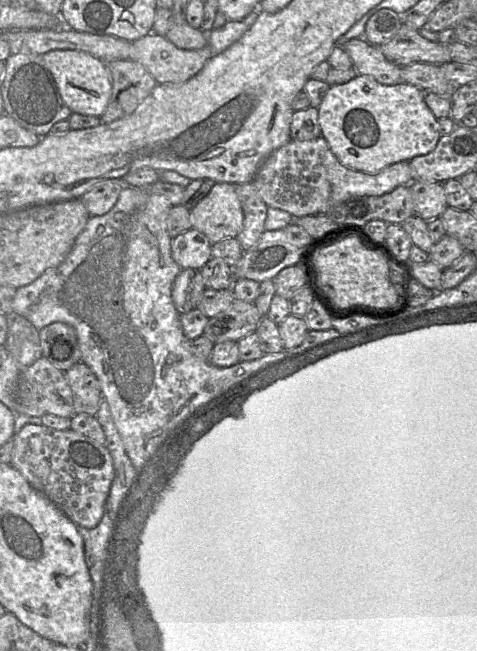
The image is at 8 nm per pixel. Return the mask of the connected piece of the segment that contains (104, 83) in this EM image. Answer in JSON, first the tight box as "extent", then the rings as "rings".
{"extent":[42,50,112,117],"rings":[[[53,50],[42,55],[62,100],[72,113],[101,117],[111,97],[112,82],[107,63],[79,50]]]}

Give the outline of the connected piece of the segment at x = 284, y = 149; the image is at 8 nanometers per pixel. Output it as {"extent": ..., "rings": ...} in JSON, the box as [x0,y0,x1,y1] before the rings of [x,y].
{"extent":[254,136,413,218],"rings":[[[323,136],[313,140],[300,141],[291,139],[288,143],[272,152],[260,165],[254,180],[259,195],[268,205],[289,212],[295,218],[328,214],[336,205],[358,196],[381,196],[401,185],[413,181],[409,161],[401,161],[385,167],[378,173],[366,173],[344,166],[331,151]]]}

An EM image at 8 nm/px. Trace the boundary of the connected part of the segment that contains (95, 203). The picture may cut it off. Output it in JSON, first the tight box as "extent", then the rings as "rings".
{"extent":[80,179,124,216],"rings":[[[107,179],[85,192],[80,199],[90,216],[100,216],[115,205],[124,185],[122,179]]]}

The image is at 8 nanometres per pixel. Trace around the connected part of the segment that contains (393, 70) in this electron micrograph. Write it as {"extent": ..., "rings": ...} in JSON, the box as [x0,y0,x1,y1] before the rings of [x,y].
{"extent":[342,39,403,85],"rings":[[[351,39],[342,48],[350,56],[358,74],[373,76],[385,85],[403,83],[401,67],[387,60],[380,48],[366,39]]]}

